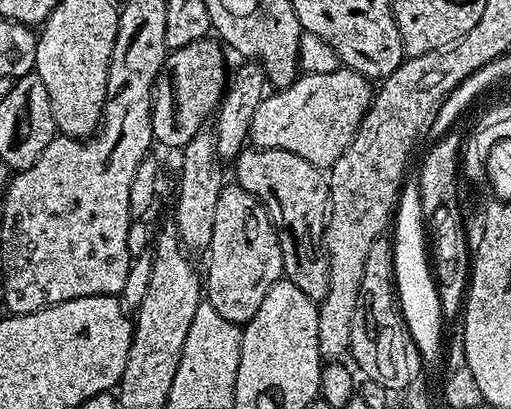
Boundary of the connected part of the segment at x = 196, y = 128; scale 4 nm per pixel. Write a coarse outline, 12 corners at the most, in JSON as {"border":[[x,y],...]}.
{"border":[[212,38],[169,51],[152,90],[157,145],[184,149],[219,109]]}

